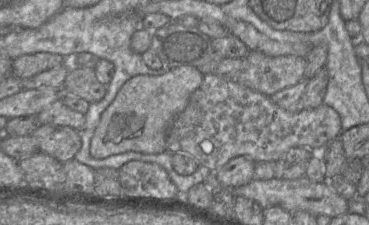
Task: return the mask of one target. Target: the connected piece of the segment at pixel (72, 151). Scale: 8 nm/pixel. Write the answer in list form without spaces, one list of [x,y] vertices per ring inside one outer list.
[[[41,125],[31,135],[37,141],[39,151],[61,163],[75,158],[81,148],[80,132],[62,125]]]

